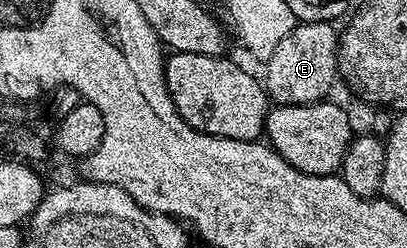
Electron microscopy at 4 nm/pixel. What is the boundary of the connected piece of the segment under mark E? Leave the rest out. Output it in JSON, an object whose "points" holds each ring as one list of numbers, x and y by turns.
{"points":[[332,22,303,23,296,27,275,45,275,53,264,64,263,86,265,94,277,105,303,105,320,103,338,82,337,73,337,40,339,31]]}

